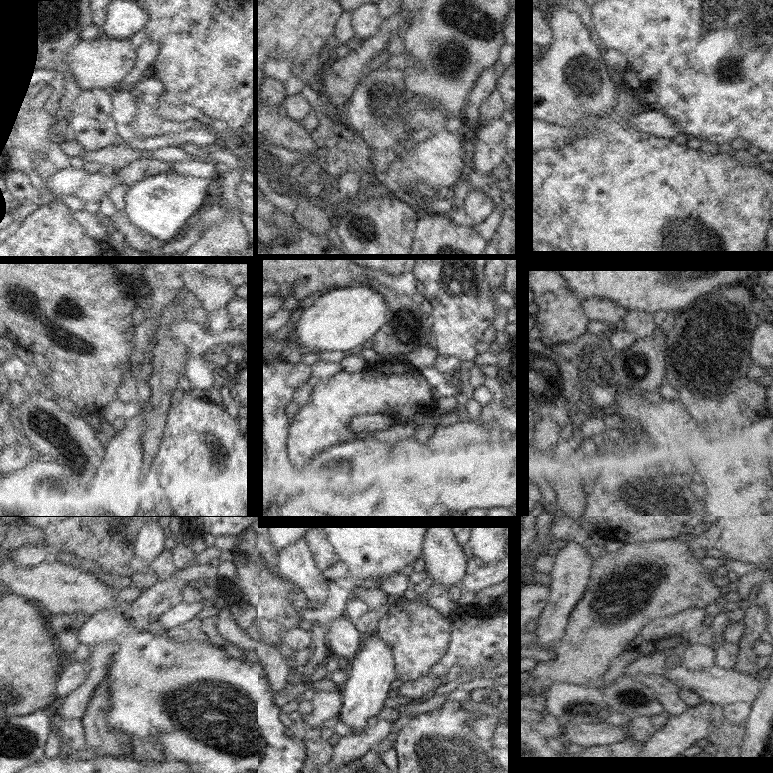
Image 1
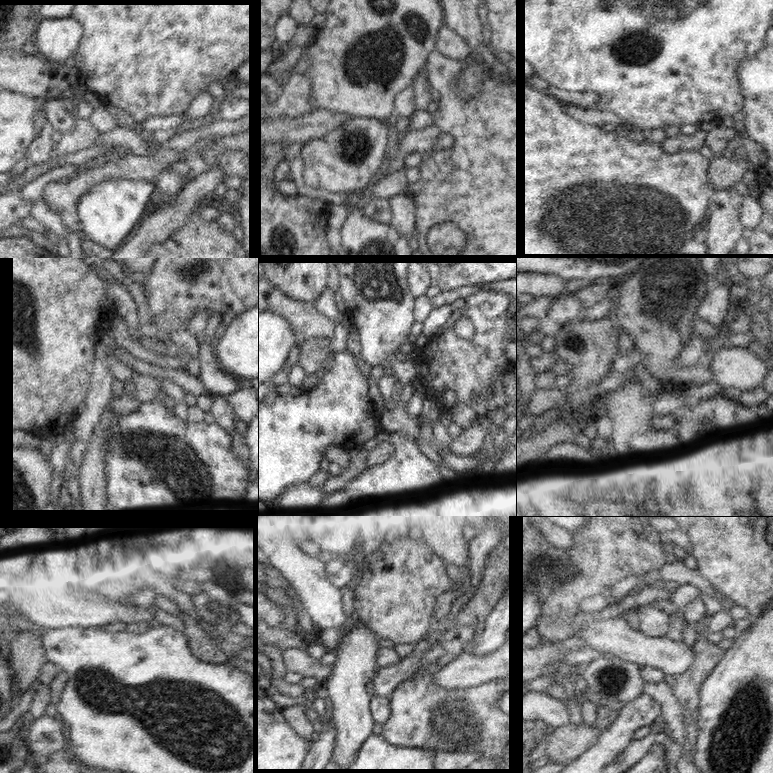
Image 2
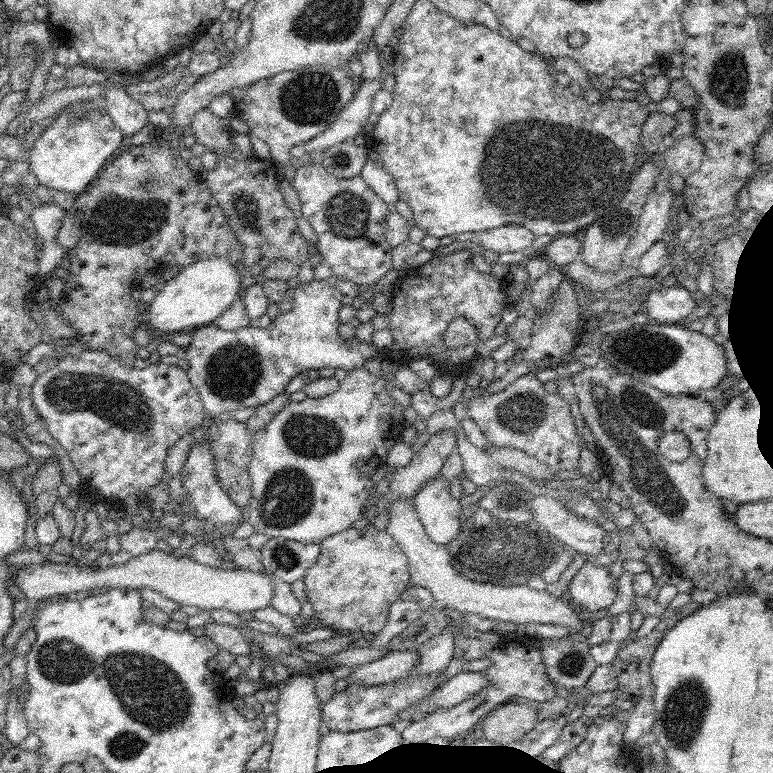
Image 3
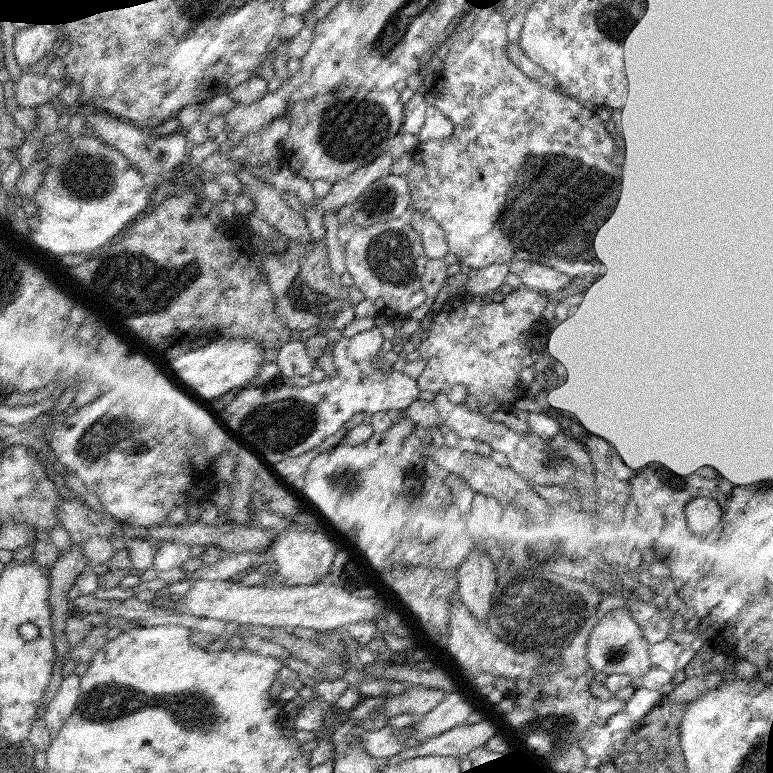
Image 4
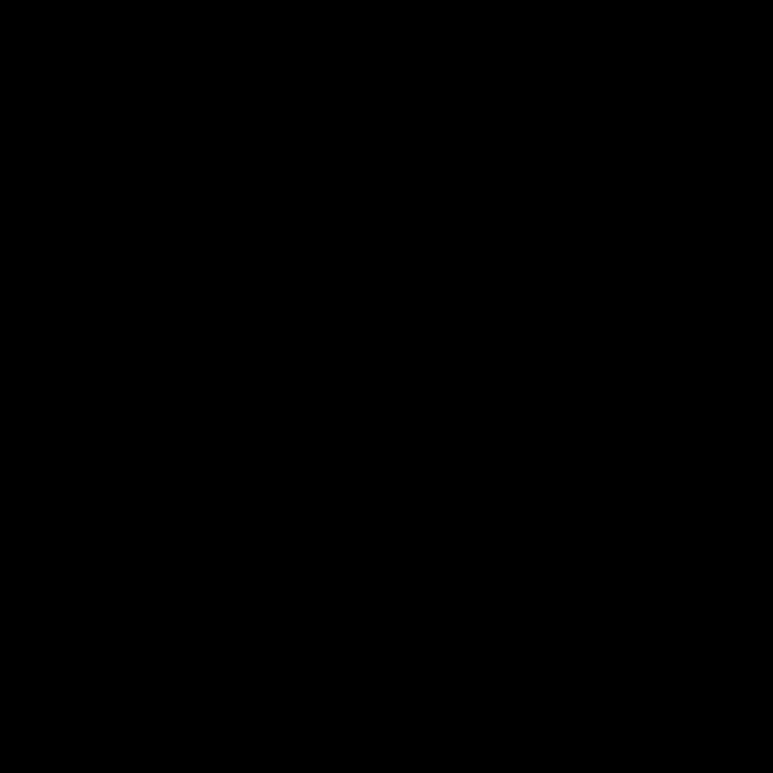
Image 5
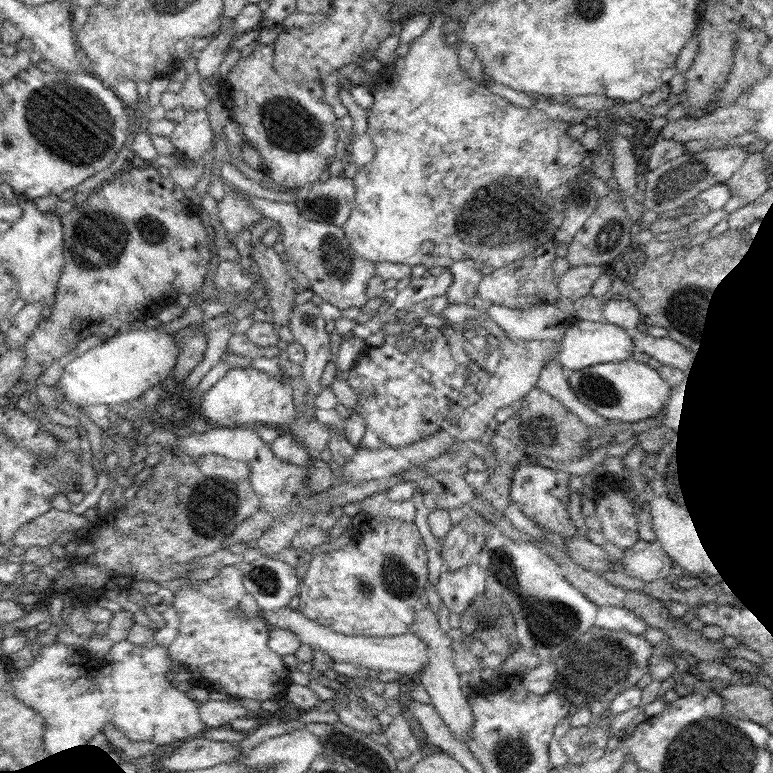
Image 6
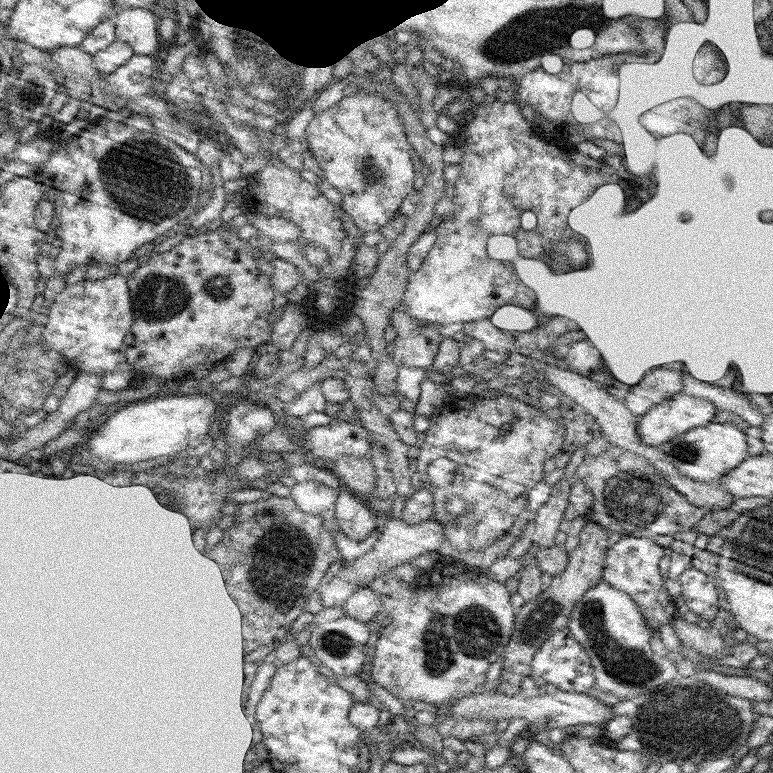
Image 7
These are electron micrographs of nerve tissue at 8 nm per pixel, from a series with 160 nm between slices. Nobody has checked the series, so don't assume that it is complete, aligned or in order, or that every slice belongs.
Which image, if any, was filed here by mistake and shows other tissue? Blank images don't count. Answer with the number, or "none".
none

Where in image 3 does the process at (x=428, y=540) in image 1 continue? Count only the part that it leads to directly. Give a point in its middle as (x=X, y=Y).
(x=428, y=564)

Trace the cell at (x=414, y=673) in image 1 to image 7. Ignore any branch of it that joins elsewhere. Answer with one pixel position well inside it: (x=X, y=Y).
(x=445, y=630)

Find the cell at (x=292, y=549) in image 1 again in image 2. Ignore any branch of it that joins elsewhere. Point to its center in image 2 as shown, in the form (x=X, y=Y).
(x=323, y=603)

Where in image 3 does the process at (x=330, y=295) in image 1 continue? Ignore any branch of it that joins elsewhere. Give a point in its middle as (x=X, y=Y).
(x=200, y=293)

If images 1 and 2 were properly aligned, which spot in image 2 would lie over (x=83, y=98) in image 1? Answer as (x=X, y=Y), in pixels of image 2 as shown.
(x=28, y=114)

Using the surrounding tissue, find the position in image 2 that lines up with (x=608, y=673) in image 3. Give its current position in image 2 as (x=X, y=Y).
(x=660, y=700)

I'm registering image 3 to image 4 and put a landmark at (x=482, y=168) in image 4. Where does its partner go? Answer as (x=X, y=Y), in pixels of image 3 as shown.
(x=442, y=131)

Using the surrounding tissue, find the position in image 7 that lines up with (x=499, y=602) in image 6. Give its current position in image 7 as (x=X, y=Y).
(x=587, y=655)

